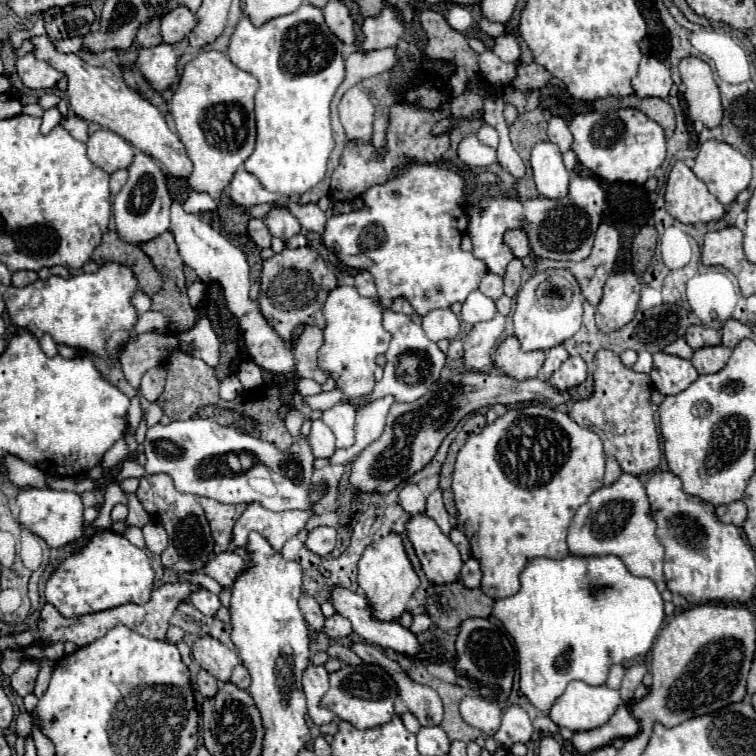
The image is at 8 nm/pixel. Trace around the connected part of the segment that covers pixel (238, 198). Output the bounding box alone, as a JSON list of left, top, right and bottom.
[230,168,282,208]

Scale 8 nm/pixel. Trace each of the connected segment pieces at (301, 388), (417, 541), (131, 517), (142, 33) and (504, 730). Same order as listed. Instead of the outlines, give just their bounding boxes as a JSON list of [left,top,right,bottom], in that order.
[[296,380,322,396],[406,514,460,584],[126,494,152,528],[136,16,162,48],[494,706,532,748]]

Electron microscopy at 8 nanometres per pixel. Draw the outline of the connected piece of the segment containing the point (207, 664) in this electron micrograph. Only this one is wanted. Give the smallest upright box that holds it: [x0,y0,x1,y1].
[192,638,240,682]

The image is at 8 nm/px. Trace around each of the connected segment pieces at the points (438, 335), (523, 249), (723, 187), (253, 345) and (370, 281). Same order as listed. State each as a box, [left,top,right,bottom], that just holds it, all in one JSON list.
[[422,308,460,342],[504,228,530,258],[692,140,752,206],[170,202,296,374],[354,270,378,300]]

